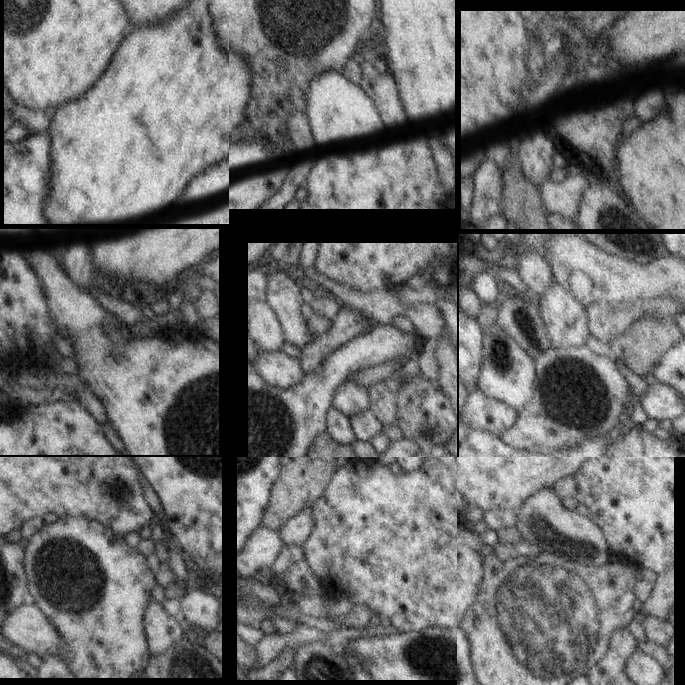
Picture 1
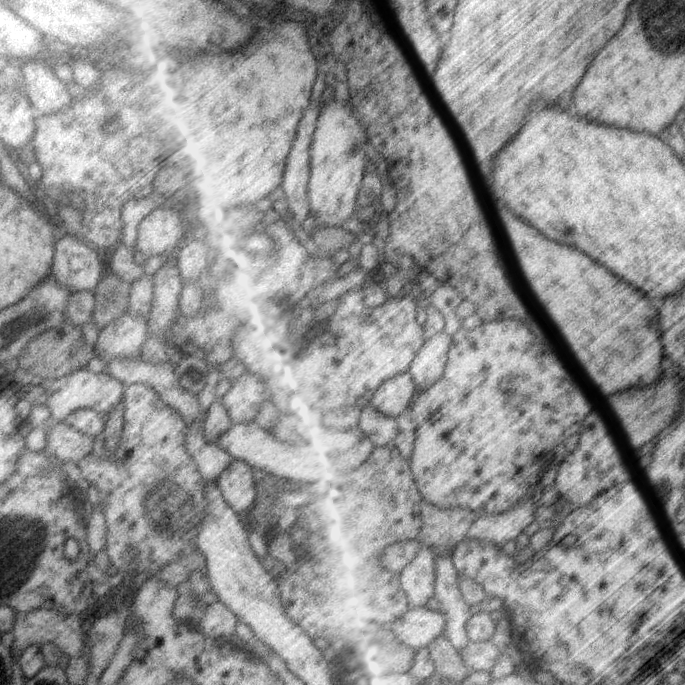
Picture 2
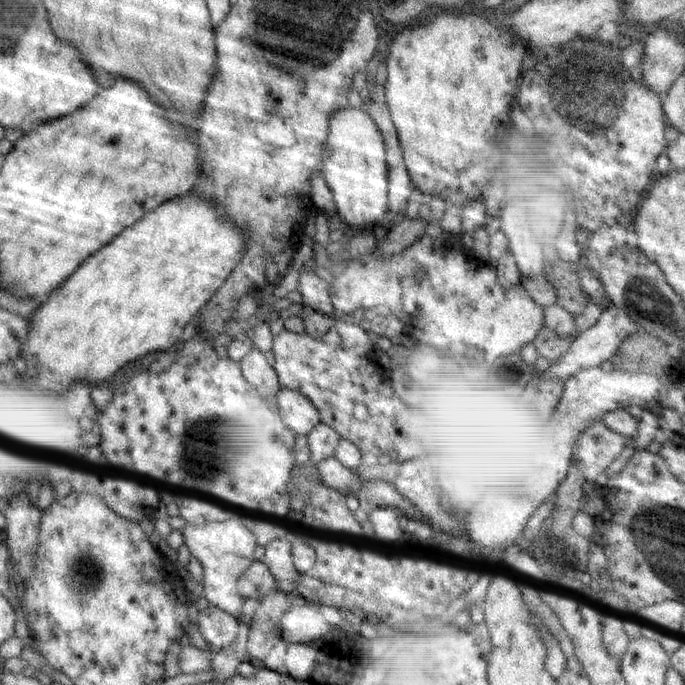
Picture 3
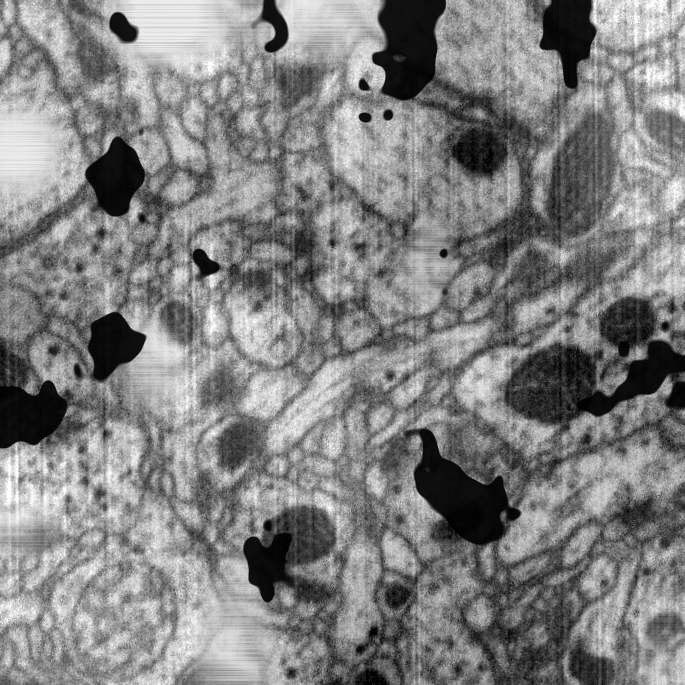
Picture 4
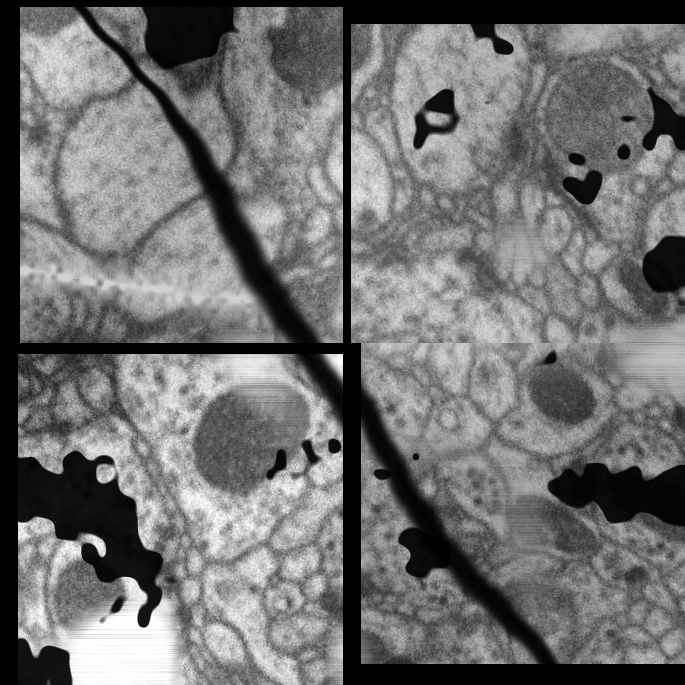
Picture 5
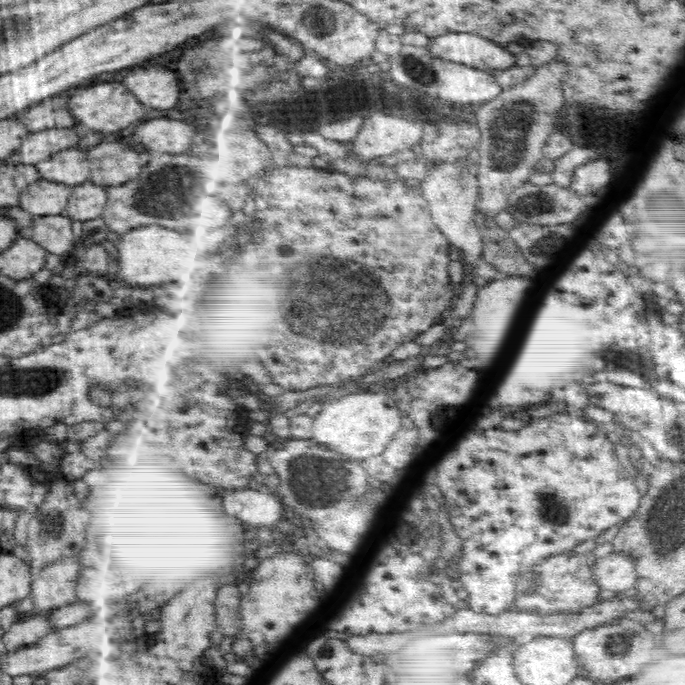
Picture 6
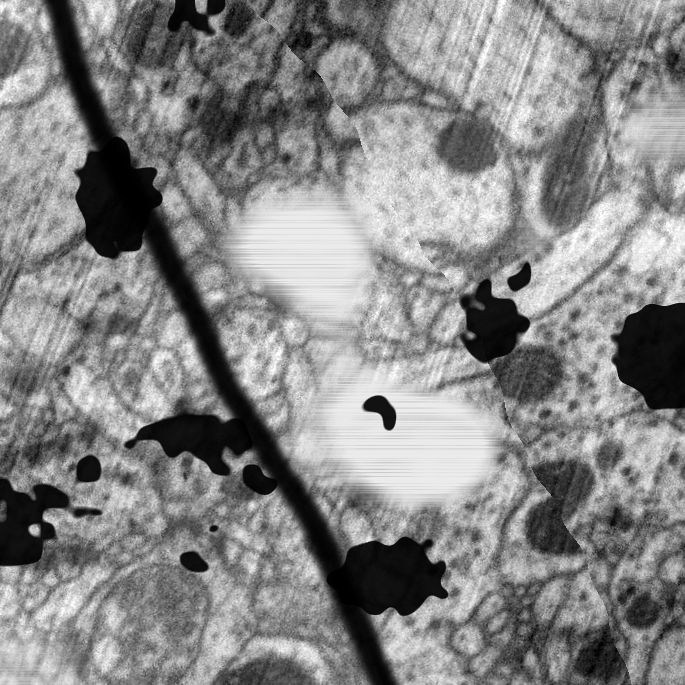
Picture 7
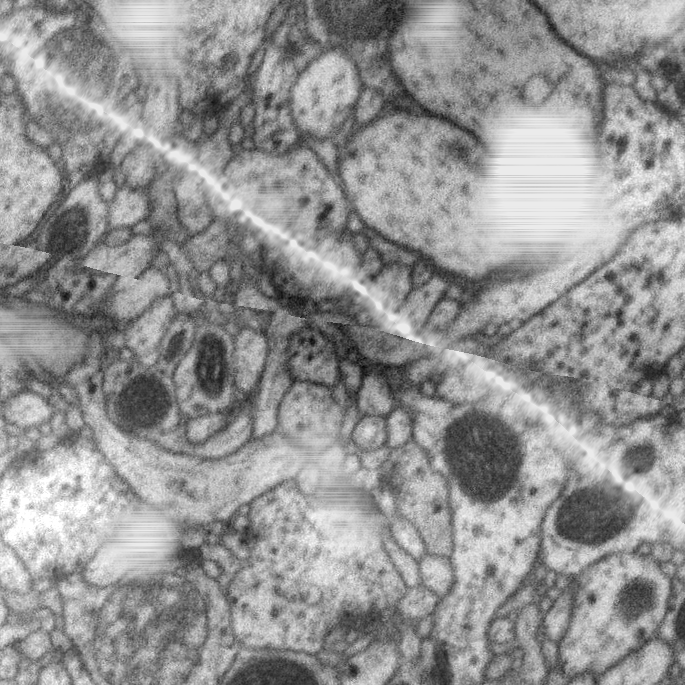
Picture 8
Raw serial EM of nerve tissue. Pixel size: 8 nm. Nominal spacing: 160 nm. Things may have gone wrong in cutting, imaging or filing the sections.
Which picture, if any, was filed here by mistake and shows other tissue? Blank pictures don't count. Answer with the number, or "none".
6

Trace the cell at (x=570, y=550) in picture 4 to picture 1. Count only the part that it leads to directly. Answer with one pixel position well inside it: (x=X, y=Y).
(x=162, y=632)

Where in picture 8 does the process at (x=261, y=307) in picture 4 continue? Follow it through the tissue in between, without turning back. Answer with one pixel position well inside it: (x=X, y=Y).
(x=312, y=358)

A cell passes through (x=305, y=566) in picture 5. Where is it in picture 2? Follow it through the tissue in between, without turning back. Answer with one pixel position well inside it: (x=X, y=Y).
(x=418, y=578)

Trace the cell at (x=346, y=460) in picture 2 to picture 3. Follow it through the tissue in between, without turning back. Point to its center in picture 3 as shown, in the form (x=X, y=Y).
(x=331, y=474)

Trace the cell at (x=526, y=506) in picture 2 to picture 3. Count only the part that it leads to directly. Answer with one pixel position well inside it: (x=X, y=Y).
(x=226, y=549)

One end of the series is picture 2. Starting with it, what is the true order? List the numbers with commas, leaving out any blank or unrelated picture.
2, 3, 5, 1, 8, 7, 4

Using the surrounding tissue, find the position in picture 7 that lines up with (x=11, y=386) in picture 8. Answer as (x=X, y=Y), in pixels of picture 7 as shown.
(x=6, y=384)

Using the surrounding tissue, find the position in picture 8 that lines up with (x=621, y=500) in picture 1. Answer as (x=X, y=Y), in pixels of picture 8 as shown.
(x=78, y=516)

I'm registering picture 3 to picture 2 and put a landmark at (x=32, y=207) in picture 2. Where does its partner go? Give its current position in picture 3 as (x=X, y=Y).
(x=660, y=204)

